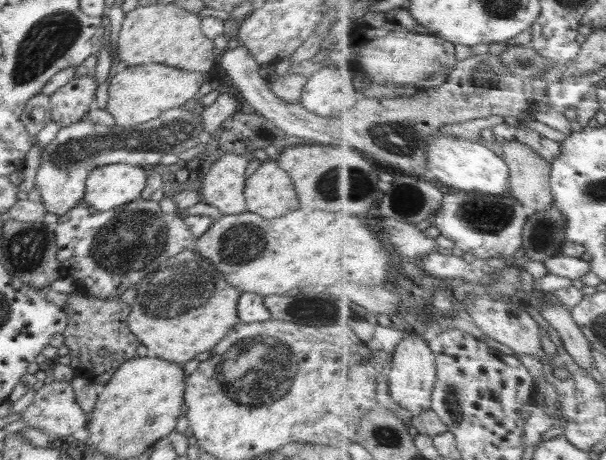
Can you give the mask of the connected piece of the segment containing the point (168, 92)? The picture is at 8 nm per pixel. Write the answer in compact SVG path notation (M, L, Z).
M162 64L128 66L111 79L105 109L113 115L116 125L133 130L138 124L158 118L167 110L195 99L201 84L207 80L207 74L187 72Z

